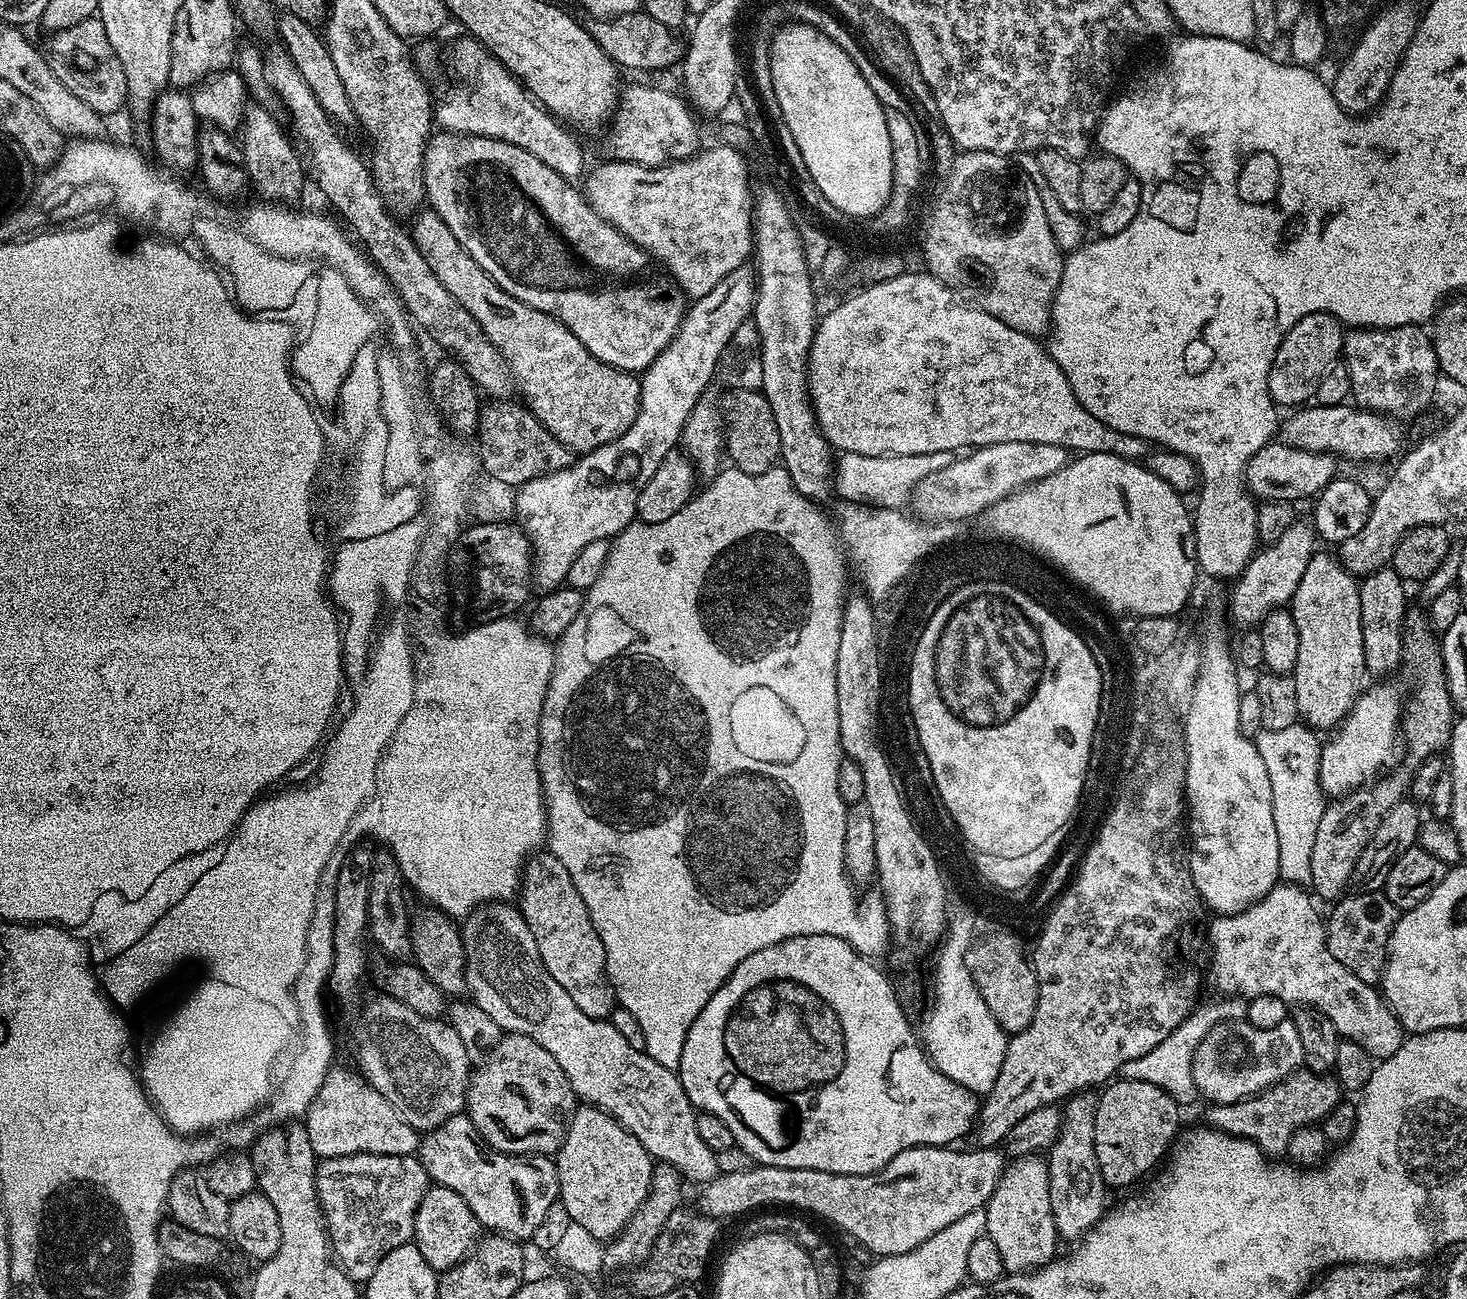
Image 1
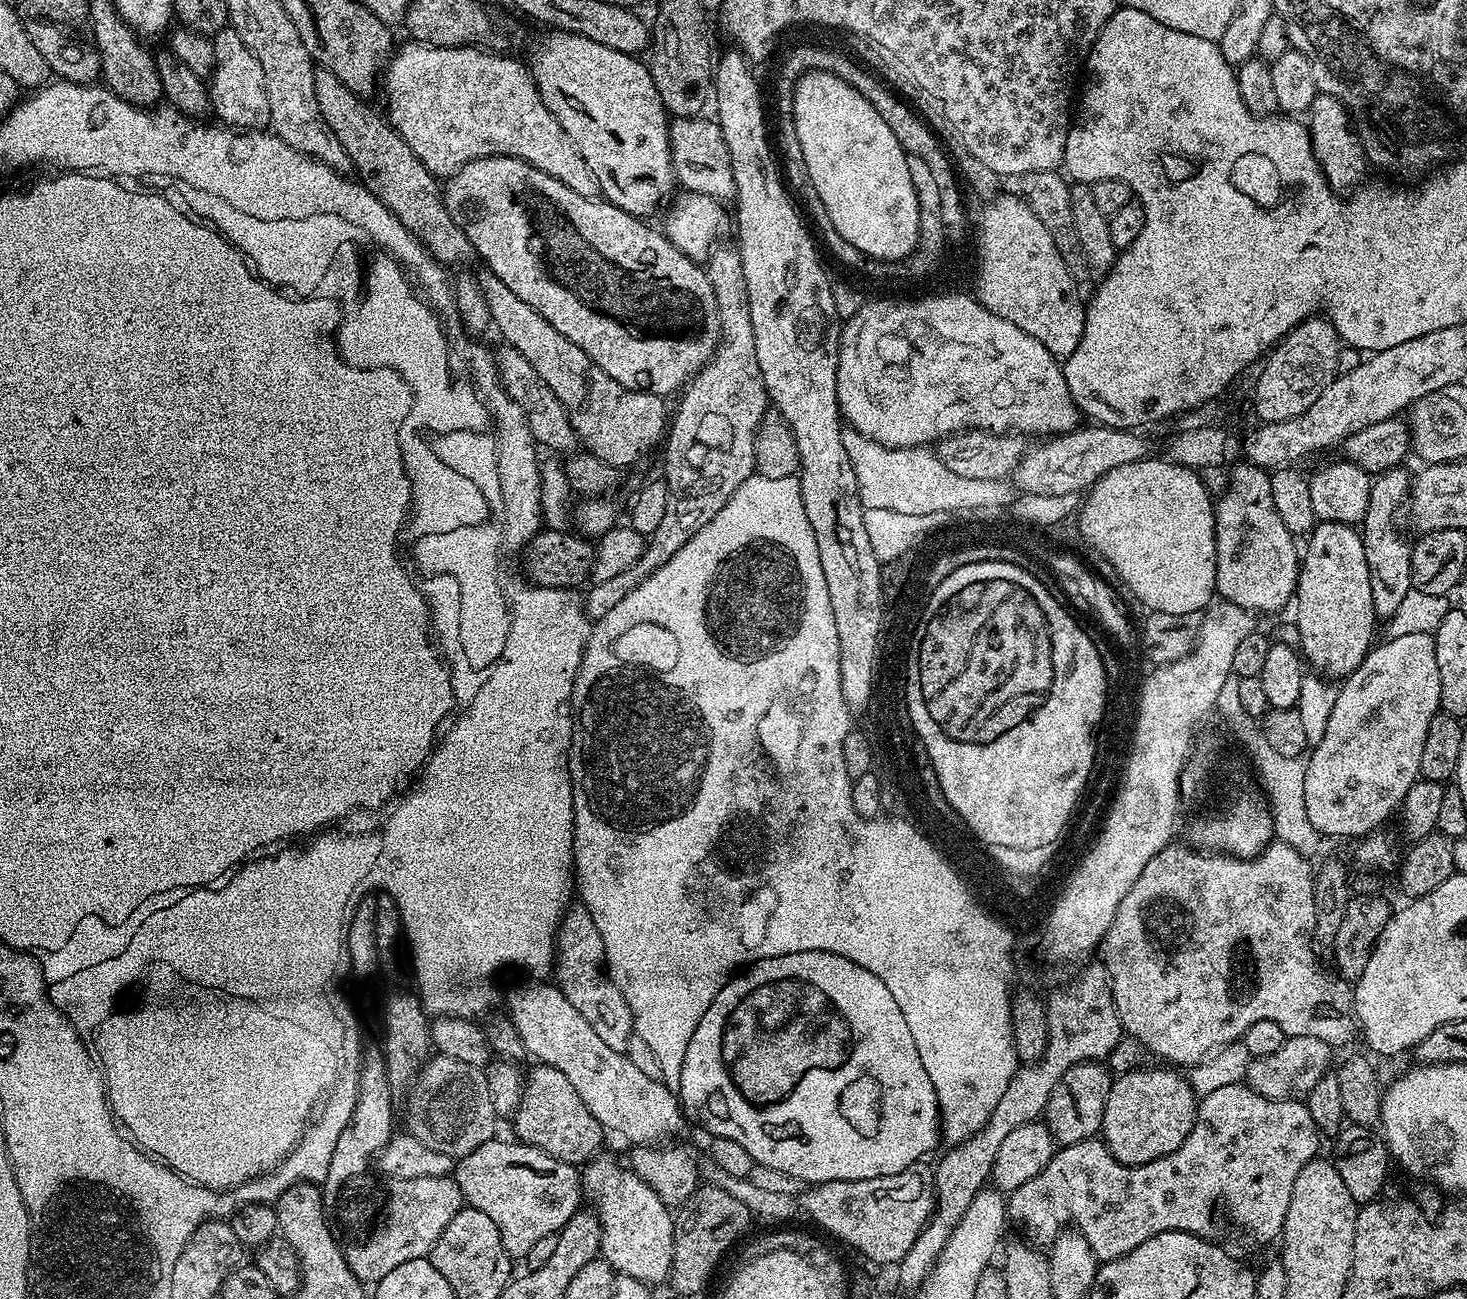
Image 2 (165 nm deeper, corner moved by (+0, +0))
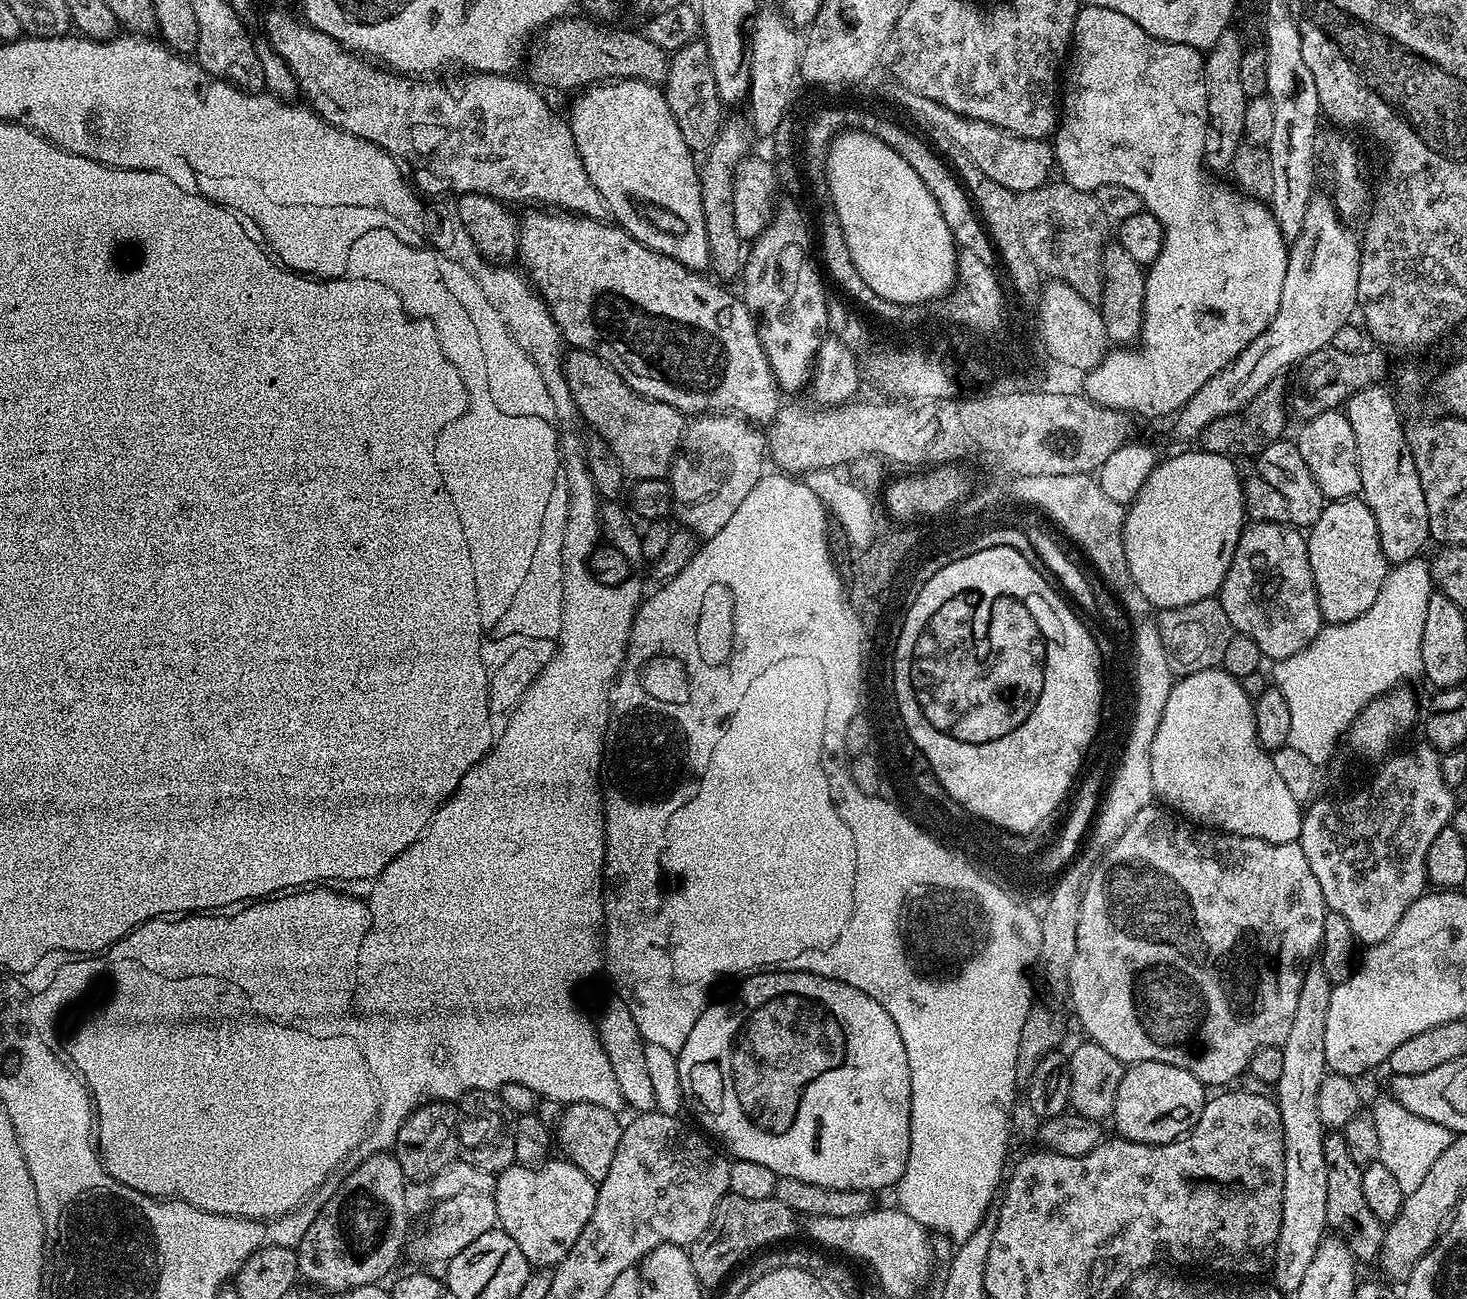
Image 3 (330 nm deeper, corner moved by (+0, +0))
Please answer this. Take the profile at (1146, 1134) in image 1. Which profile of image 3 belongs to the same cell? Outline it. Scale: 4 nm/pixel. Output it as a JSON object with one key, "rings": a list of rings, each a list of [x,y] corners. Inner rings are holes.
{"rings":[[[1138,1062],[1137,1064],[1129,1064],[1125,1067],[1122,1074],[1122,1082],[1118,1086],[1118,1098],[1114,1098],[1114,1110],[1110,1117],[1111,1123],[1116,1123],[1116,1128],[1121,1137],[1126,1140],[1133,1140],[1139,1144],[1173,1144],[1179,1140],[1181,1136],[1187,1136],[1189,1130],[1202,1118],[1202,1110],[1206,1099],[1206,1085],[1198,1078],[1194,1078],[1194,1074],[1190,1074],[1190,1070],[1182,1070],[1182,1066],[1170,1066],[1166,1062]]]}

